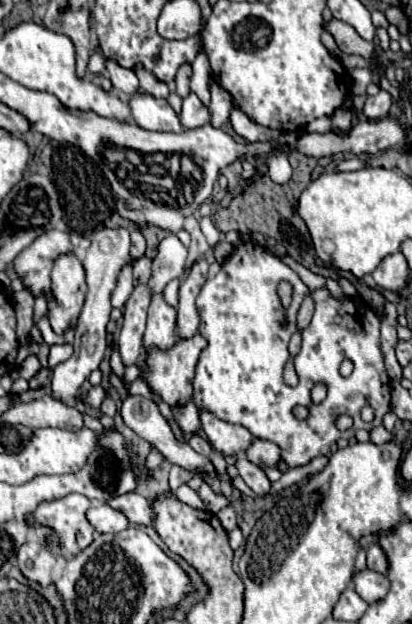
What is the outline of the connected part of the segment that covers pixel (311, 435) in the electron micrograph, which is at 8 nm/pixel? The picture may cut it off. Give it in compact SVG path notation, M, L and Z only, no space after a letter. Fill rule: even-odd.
M247 241L235 247L235 251L225 259L221 271L213 279L207 279L197 297L201 317L199 333L207 339L207 347L201 351L195 369L193 403L199 413L209 411L227 423L243 425L257 439L277 443L289 469L307 465L317 455L329 455L331 445L337 439L349 439L357 429L371 431L381 425L385 413L391 411L391 379L383 363L379 341L381 313L361 301L355 303L351 297L335 299L327 287L313 291L315 313L311 323L301 331L301 351L293 357L299 383L289 387L283 381L283 367L291 359L287 343L297 331L297 311L307 293L309 287L277 255L259 243ZM279 281L289 281L293 287L293 301L287 311L281 307L277 295ZM281 319L287 319L287 327L281 327ZM343 359L351 359L355 365L347 379L339 373ZM375 363L381 365L379 371L375 371ZM315 383L327 385L327 397L321 405L313 405L309 397ZM295 405L309 409L305 421L293 417L291 409ZM363 405L375 409L375 419L371 423L359 419ZM339 415L351 415L355 427L339 431L335 427Z

